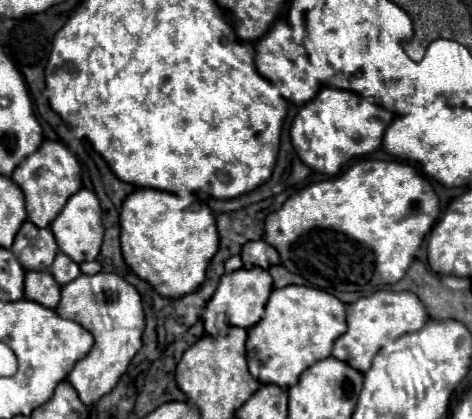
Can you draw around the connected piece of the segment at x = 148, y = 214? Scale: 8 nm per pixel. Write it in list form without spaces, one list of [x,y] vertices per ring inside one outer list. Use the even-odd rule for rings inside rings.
[[[139,188],[131,192],[121,208],[121,250],[125,264],[145,282],[149,282],[161,296],[179,298],[187,292],[195,292],[199,284],[205,280],[207,264],[211,256],[219,250],[219,234],[215,226],[215,216],[211,210],[191,210],[195,204],[195,196],[191,194],[171,194],[161,190]]]

